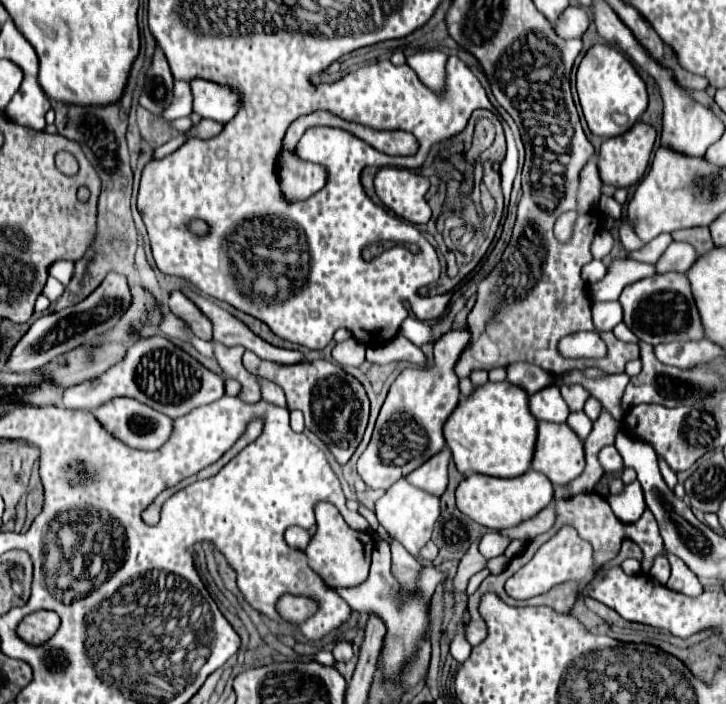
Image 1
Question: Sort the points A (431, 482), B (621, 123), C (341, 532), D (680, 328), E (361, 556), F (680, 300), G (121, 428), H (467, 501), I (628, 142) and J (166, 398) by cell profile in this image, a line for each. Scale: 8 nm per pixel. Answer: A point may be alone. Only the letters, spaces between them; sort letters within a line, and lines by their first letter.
A
B
C E
D F
G
H
I
J

